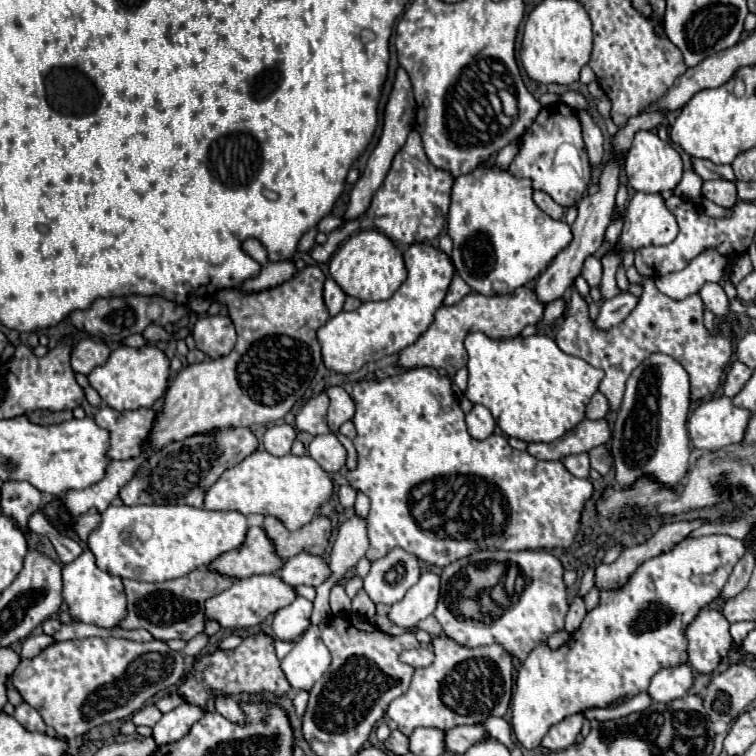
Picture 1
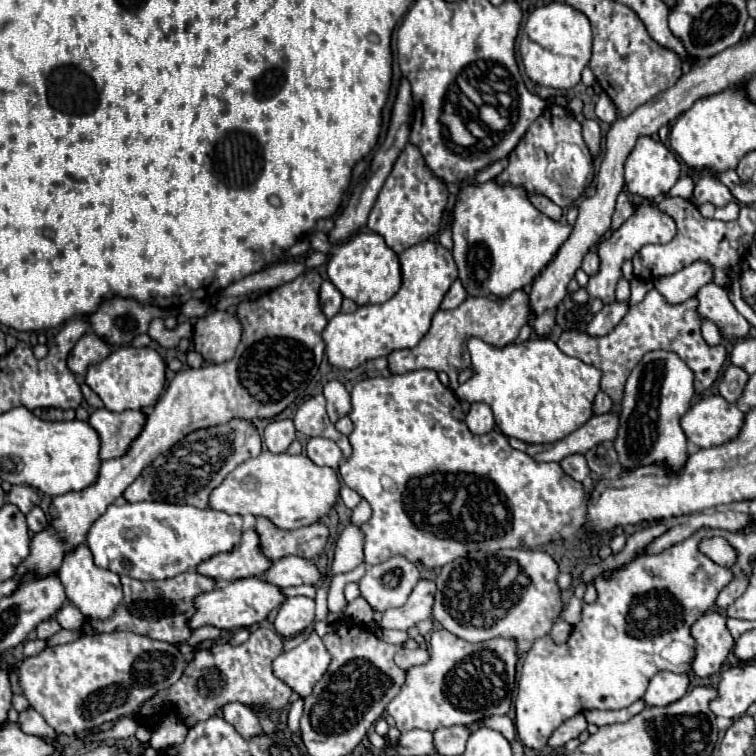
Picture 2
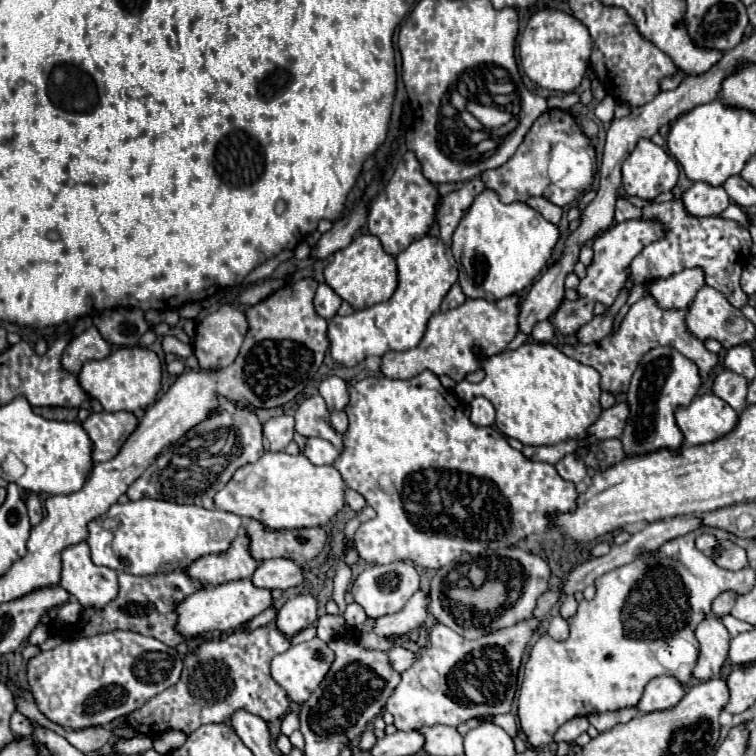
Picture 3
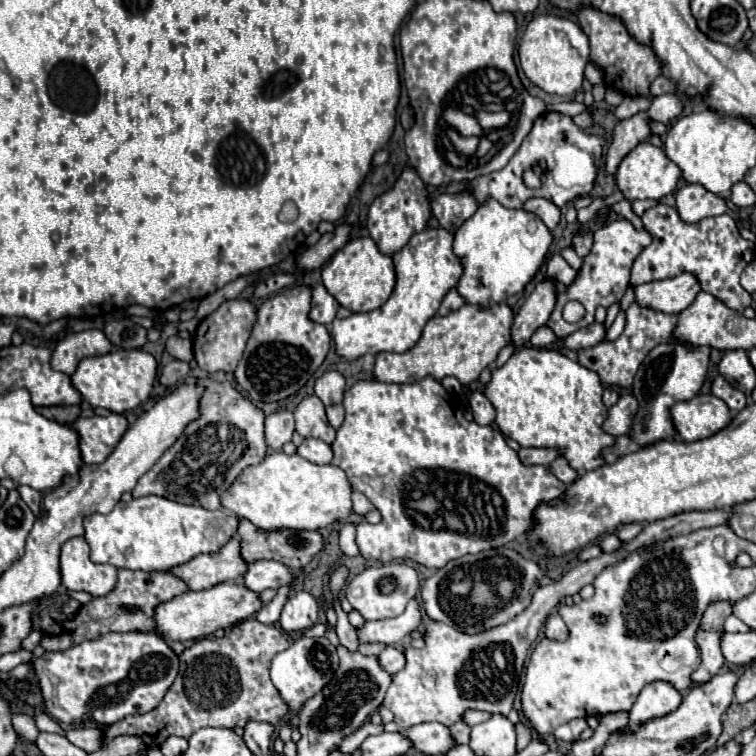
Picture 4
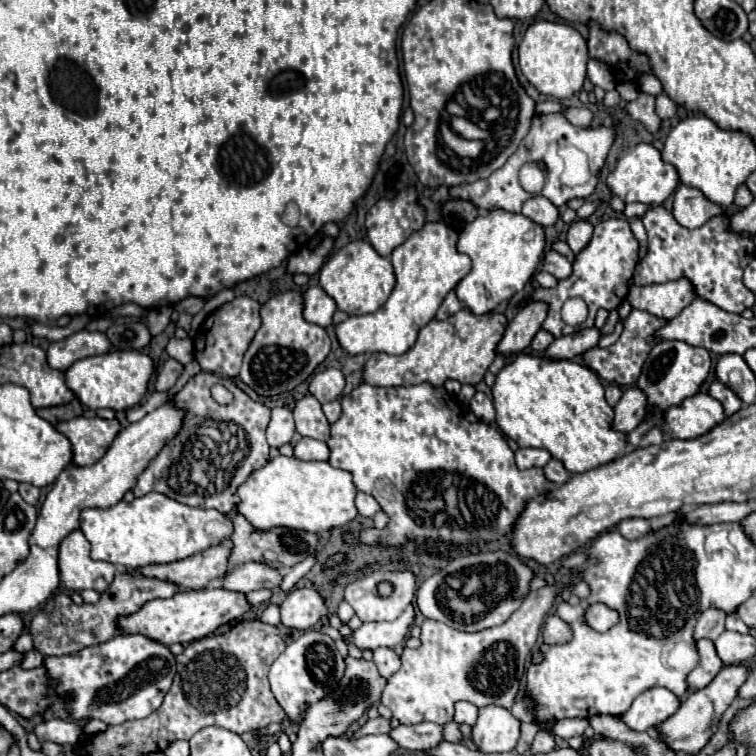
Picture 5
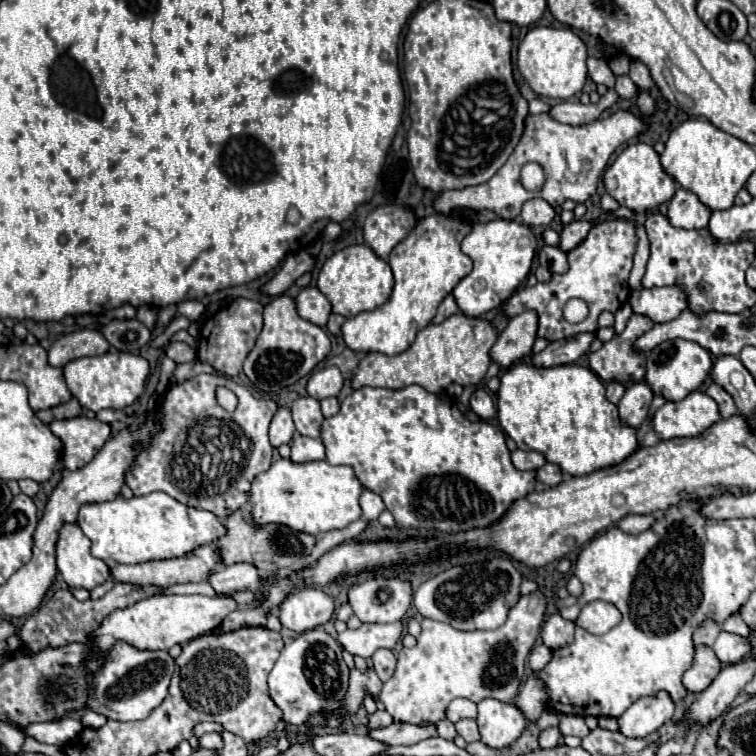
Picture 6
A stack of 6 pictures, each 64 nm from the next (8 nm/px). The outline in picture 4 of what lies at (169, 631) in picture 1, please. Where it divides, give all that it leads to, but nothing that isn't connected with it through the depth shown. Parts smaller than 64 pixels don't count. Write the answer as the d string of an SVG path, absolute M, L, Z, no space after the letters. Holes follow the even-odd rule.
M118 570L116 588L94 602L84 604L72 618L62 614L62 604L48 606L40 616L40 630L44 634L42 646L44 650L66 650L70 646L80 644L82 640L92 640L108 632L156 632L154 630L154 606L168 602L170 598L188 592L186 582L170 572L134 572L134 570Z

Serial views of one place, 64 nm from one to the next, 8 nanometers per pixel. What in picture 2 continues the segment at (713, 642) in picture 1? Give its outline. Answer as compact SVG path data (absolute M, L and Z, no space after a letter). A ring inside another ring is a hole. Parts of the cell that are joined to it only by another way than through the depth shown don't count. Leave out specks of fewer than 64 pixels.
M708 610L702 618L698 618L698 622L694 622L690 634L696 642L692 660L694 674L700 678L716 674L734 646L734 638L726 628L726 616Z

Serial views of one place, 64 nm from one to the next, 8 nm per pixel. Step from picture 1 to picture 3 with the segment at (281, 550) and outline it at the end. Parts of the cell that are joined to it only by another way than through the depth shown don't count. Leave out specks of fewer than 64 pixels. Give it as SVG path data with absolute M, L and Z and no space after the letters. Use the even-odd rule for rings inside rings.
M250 520L246 534L252 538L250 552L256 560L290 558L298 564L308 564L326 544L326 532L320 526L300 530L270 530L262 522Z

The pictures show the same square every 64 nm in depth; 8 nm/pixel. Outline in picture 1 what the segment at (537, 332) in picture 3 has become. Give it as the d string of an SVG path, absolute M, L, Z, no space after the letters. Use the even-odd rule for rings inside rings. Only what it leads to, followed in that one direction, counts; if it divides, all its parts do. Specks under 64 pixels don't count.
M558 298L558 300L550 302L550 304L546 306L546 312L544 312L544 318L542 318L542 322L544 322L544 324L552 324L556 318L560 318L560 316L562 316L564 308L566 308L566 302L564 302L564 298Z

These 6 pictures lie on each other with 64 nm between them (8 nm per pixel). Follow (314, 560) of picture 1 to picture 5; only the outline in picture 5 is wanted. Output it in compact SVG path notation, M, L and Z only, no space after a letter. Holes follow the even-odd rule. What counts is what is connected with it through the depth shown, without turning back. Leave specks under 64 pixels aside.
M246 562L242 566L234 566L220 582L222 588L234 592L250 592L260 588L274 590L280 584L282 584L282 574L264 562Z

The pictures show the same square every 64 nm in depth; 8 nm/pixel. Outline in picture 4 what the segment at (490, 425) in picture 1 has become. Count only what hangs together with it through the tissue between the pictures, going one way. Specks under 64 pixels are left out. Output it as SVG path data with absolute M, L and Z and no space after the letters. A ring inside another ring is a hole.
M480 390L472 392L470 408L474 414L474 422L478 422L478 424L492 424L494 422L494 406Z

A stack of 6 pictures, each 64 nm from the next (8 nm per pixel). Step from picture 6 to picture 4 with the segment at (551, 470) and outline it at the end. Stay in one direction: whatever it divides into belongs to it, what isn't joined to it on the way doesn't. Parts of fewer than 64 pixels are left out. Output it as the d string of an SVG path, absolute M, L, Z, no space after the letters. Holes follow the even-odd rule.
M562 456L550 464L550 470L552 470L552 472L556 474L556 478L562 480L564 484L572 484L572 482L576 482L578 476L580 476L580 474L566 462L566 458L562 458Z

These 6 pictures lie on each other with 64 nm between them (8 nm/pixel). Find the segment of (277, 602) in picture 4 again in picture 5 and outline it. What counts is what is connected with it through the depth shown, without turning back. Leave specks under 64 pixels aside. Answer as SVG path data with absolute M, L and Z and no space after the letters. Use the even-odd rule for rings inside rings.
M312 554L312 556L308 556L304 562L292 566L290 570L286 570L286 576L284 576L284 582L280 584L280 590L282 590L282 592L290 592L290 590L294 588L294 584L296 584L304 574L308 574L314 564L316 564L316 556ZM268 604L260 616L262 622L266 624L272 624L272 626L278 626L280 624L280 612L278 612L278 606L276 604Z

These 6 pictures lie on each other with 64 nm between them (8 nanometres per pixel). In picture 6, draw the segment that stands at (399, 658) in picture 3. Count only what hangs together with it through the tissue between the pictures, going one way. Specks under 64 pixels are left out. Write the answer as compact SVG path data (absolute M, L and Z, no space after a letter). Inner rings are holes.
M384 648L376 650L372 654L372 662L374 662L374 670L378 672L382 682L386 682L396 670L396 656L392 650L384 650Z

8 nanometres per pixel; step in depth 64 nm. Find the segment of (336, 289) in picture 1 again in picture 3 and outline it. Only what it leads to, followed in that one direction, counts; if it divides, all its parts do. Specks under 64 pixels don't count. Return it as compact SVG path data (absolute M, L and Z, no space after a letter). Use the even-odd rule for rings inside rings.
M322 282L318 286L316 298L314 298L314 306L316 306L316 312L322 318L326 318L326 320L334 318L336 312L338 312L338 308L340 308L340 302L342 302L342 298L326 282Z

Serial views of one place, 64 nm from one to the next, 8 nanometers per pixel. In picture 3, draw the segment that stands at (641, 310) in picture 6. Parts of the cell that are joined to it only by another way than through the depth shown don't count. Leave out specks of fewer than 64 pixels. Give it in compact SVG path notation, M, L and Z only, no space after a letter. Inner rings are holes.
M688 268L670 278L660 278L652 282L650 294L656 296L662 308L686 308L696 292L704 286L704 274L698 268Z

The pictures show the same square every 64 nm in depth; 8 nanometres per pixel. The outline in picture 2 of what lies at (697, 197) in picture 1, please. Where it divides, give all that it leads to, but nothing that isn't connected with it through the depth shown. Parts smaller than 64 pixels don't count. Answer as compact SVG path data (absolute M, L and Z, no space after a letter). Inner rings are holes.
M688 174L688 176L684 176L684 178L680 178L678 182L676 182L676 186L668 192L668 196L680 196L680 198L690 198L692 200L692 192L694 192L694 178Z

